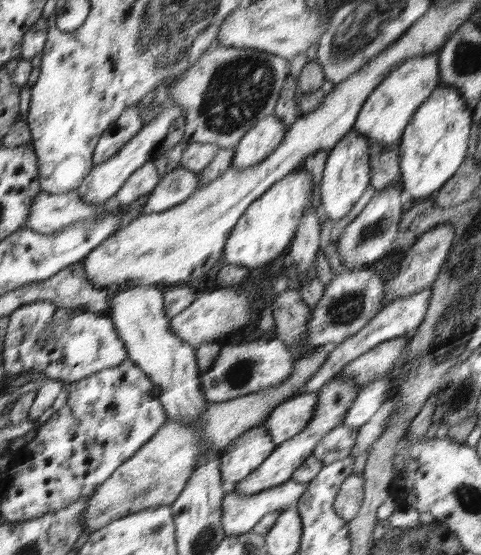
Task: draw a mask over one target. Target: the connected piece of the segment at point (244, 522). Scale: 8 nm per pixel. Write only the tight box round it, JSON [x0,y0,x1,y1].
[223,478,308,537]

